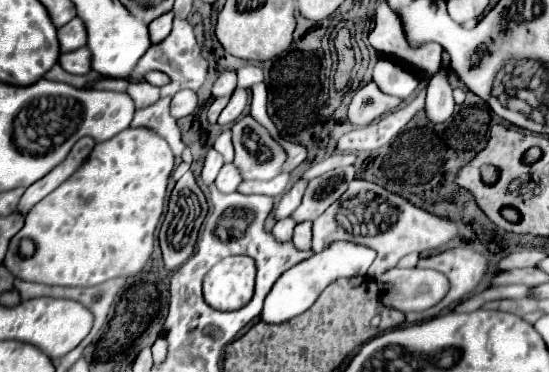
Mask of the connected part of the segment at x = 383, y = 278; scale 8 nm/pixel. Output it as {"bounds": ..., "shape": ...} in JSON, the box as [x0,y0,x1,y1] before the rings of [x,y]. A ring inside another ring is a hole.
{"bounds":[376,269,448,311],"shape":[[[390,269],[376,279],[386,291],[382,303],[386,307],[398,307],[398,311],[424,311],[434,307],[448,289],[448,281],[442,273],[432,269]]]}

